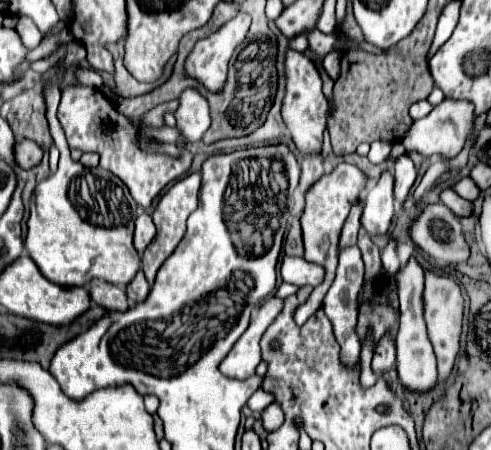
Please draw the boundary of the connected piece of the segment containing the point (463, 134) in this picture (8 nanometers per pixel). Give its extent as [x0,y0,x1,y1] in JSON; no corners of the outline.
[402,99,474,159]

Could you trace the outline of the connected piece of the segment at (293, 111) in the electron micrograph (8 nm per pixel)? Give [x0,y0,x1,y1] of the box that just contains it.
[282,51,328,155]

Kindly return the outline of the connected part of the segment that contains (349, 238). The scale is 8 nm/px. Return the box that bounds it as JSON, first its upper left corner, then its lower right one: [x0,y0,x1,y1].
[340,201,362,251]

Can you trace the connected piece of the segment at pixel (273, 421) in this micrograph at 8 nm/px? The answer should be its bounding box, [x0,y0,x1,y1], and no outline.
[262,403,284,433]

